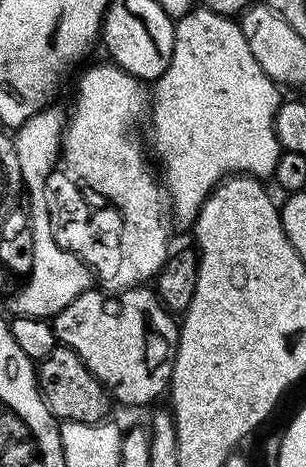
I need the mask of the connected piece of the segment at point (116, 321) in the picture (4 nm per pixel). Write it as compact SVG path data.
M91 286L87 288L84 294L80 294L72 302L68 302L68 306L64 306L64 310L60 310L52 319L52 327L54 329L55 341L61 347L69 348L78 356L78 361L92 373L95 380L110 393L115 401L118 400L122 404L150 404L158 395L165 393L170 387L170 375L172 374L172 366L174 365L174 355L178 349L178 329L180 327L179 321L172 315L170 309L163 306L162 301L158 299L158 293L150 286L126 286L118 292L115 296L110 296L106 300L106 296L102 292L97 292L97 287Z

